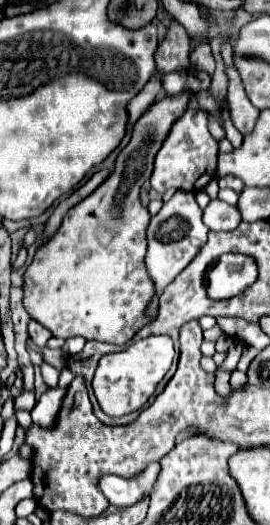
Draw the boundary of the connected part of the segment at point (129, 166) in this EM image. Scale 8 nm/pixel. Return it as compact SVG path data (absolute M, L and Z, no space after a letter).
M188 91L166 97L158 103L154 103L134 125L130 143L120 151L114 171L110 177L84 201L80 201L76 207L72 207L56 235L38 247L34 261L28 265L24 273L24 309L28 315L44 325L54 337L68 339L72 335L82 335L86 339L102 341L102 343L114 343L124 345L128 343L144 325L150 323L146 311L156 295L156 287L152 277L146 271L146 227L150 221L148 209L140 203L140 187L150 177L154 167L156 151L160 149L160 143L164 141L164 135L168 135L168 127L184 113L188 103Z

